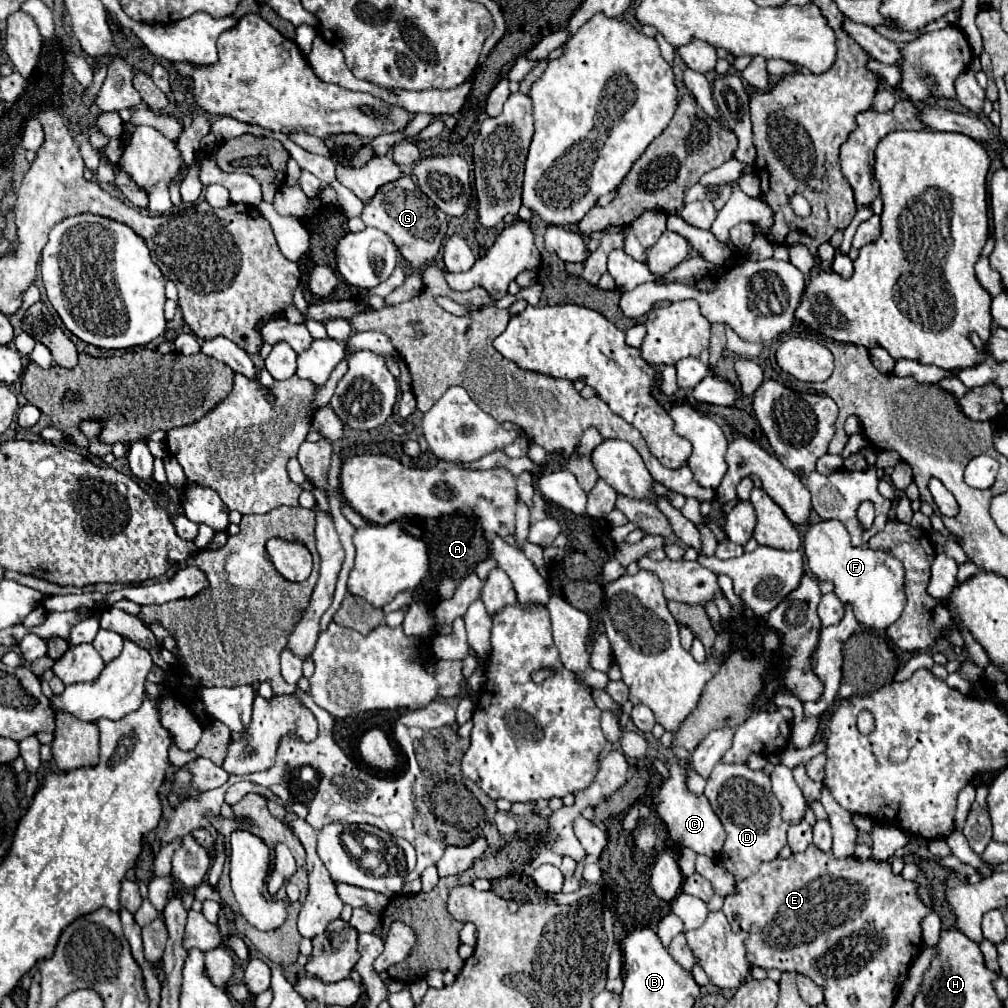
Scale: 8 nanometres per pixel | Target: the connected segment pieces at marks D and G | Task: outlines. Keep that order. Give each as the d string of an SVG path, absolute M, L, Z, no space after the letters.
M717 762L707 778L705 796L727 832L719 862L729 874L735 876L735 882L753 876L761 862L777 858L779 850L787 844L789 822L781 818L781 802L773 796L767 774L755 772L745 764Z
M399 178L381 186L377 196L369 204L365 204L361 220L365 222L365 226L373 226L389 234L397 244L401 256L413 270L421 270L435 260L447 232L445 214L419 190L419 186L411 178Z

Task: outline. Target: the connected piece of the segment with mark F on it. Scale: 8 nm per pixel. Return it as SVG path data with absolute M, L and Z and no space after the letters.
M817 520L809 522L803 532L803 550L807 568L823 582L831 582L835 586L835 594L843 604L851 604L855 618L867 628L889 628L903 612L905 592L903 592L903 562L885 550L873 550L869 546L853 546L851 536L843 522L839 520Z

